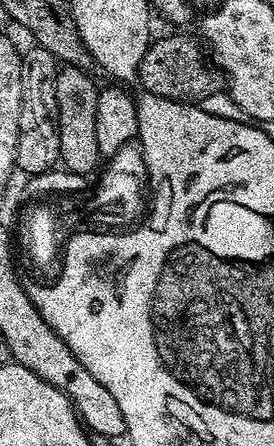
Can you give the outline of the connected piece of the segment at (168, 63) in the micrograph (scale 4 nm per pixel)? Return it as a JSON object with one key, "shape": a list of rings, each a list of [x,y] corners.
{"shape":[[[167,35],[164,39],[157,38],[150,44],[147,52],[144,55],[144,59],[140,63],[140,69],[138,73],[137,83],[140,84],[140,88],[143,91],[153,93],[157,97],[165,97],[166,99],[172,99],[178,103],[193,103],[199,104],[202,99],[209,97],[213,93],[224,90],[225,76],[218,67],[212,65],[205,58],[204,52],[201,50],[200,44],[190,39],[187,35]]]}

